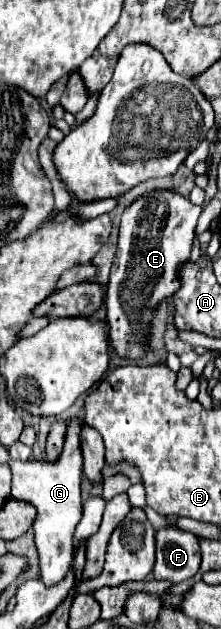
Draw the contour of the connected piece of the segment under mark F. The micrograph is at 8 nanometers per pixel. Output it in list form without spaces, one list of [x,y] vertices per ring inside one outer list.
[[[164,528],[156,532],[156,564],[154,580],[168,580],[172,584],[190,580],[200,568],[198,538],[178,528]]]

